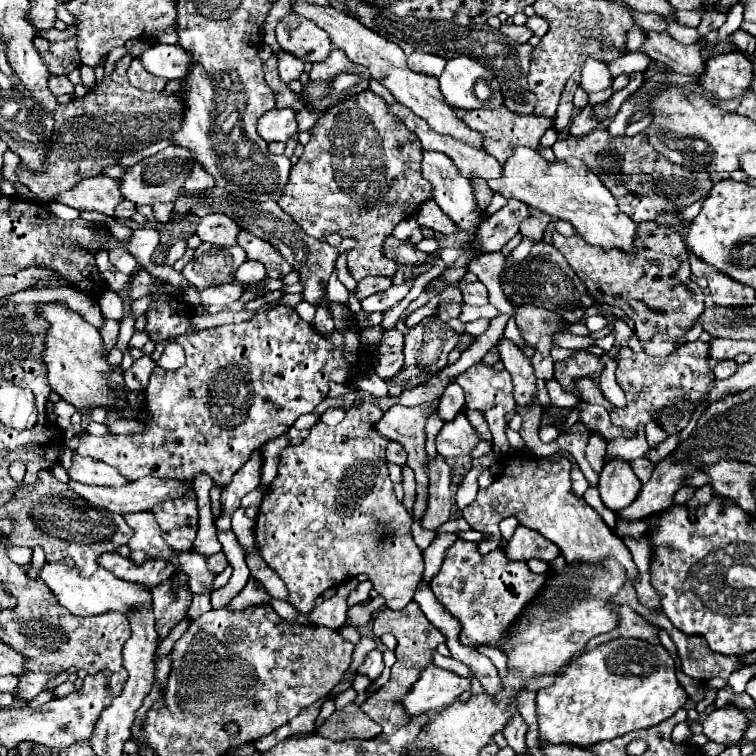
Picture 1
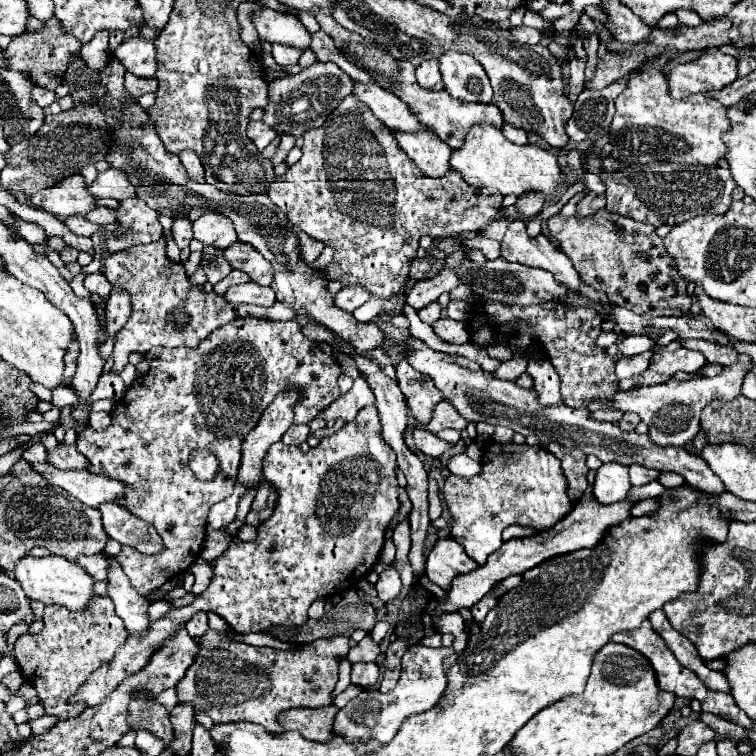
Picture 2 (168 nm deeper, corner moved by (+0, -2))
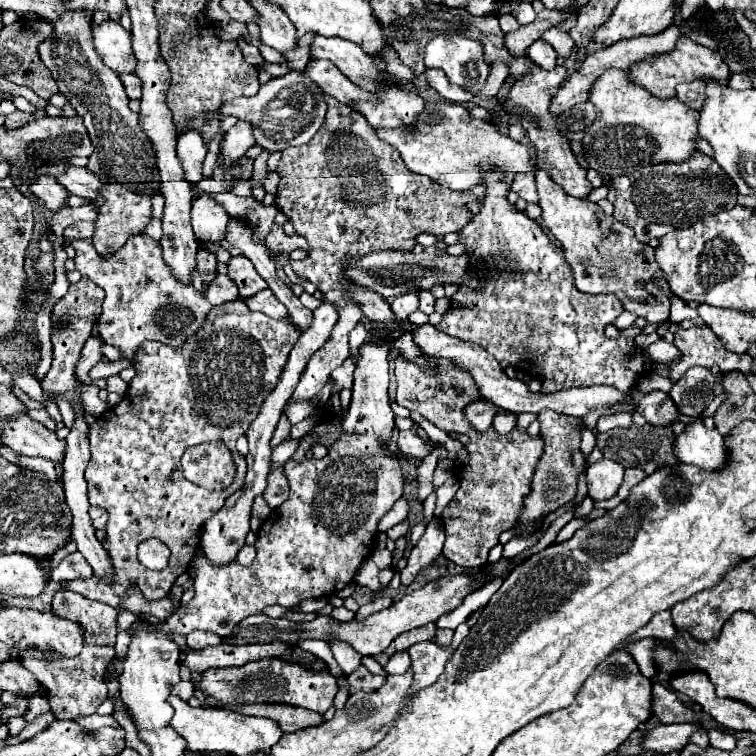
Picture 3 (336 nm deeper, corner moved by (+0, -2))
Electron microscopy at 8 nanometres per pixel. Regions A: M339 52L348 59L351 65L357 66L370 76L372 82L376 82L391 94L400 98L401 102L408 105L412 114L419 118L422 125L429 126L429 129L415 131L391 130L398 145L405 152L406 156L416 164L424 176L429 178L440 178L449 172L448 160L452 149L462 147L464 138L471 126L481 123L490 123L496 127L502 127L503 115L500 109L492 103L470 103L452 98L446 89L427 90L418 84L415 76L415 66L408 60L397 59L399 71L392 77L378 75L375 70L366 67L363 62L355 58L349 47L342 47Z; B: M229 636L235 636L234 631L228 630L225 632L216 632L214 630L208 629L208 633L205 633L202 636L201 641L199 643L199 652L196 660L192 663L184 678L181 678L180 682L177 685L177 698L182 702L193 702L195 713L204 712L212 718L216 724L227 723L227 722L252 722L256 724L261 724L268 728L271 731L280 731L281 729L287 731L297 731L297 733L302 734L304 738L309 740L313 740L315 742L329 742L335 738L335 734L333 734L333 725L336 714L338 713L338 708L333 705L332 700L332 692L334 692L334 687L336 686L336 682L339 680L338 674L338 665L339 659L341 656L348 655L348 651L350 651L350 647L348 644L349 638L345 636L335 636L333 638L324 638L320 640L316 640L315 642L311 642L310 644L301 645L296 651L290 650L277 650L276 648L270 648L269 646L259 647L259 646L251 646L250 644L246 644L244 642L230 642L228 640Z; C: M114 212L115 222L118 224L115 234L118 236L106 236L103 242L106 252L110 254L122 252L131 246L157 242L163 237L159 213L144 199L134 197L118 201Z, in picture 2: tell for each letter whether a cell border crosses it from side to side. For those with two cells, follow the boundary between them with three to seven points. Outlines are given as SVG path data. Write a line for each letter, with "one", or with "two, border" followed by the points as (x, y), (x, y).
A: two, border (429, 129), (440, 138), (451, 149)
B: two, border (332, 705), (286, 709), (276, 718), (276, 723), (281, 728)
C: one

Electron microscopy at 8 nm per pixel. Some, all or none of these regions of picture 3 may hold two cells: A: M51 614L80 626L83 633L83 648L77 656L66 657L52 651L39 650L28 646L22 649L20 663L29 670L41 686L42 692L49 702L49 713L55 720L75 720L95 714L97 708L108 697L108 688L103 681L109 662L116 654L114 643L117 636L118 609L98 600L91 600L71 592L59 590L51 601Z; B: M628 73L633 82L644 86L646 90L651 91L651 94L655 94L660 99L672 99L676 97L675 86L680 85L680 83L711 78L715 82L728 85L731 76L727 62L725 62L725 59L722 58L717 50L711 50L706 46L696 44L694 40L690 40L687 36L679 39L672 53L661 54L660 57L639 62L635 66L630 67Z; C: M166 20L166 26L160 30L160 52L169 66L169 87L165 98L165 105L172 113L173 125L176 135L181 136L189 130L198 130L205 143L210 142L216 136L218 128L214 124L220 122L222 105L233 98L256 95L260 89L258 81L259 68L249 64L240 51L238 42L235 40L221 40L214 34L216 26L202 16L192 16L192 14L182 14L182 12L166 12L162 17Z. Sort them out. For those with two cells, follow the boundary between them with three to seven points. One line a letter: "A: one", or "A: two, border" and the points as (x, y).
A: one
B: one
C: one

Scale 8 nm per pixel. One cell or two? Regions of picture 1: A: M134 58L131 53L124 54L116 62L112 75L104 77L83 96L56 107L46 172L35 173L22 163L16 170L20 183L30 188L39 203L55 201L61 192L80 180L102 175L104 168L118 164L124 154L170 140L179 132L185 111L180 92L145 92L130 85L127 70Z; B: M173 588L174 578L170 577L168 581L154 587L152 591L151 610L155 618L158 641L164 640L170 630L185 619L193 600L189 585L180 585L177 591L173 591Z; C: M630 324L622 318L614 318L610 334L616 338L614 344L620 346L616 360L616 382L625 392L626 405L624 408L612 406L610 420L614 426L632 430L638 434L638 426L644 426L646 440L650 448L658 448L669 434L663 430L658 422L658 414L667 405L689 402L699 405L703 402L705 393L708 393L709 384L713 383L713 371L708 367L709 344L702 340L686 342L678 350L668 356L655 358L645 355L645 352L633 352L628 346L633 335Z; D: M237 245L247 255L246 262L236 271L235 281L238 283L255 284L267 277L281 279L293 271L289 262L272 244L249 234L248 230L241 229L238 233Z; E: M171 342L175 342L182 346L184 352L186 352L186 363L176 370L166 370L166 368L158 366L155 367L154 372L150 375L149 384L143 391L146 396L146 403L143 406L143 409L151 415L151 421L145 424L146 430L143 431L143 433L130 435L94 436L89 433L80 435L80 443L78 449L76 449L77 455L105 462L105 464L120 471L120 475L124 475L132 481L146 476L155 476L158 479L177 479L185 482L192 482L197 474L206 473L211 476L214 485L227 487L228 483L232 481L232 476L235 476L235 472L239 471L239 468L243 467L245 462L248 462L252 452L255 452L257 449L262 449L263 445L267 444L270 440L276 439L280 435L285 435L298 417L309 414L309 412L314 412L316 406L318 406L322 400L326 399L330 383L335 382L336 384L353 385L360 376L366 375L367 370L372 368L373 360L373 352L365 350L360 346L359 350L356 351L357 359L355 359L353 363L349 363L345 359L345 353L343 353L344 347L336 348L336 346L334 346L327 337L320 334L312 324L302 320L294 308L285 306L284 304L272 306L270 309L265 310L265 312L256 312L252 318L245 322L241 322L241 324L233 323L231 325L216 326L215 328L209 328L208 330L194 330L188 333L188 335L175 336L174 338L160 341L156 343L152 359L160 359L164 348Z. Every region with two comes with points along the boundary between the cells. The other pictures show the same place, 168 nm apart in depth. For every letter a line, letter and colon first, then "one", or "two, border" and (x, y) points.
A: one
B: one
C: one
D: two, border (247, 259), (254, 259), (259, 262), (264, 267), (267, 276)
E: one

